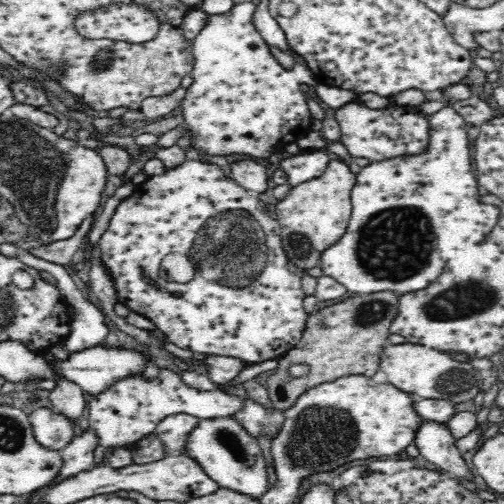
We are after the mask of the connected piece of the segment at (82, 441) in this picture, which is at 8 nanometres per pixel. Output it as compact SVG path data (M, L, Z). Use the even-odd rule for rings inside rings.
M88 427L80 434L74 436L70 444L66 444L61 449L63 458L63 465L60 474L55 478L52 485L61 482L62 478L68 476L76 476L78 472L88 470L95 466L94 464L94 449L100 445L98 435L95 434L94 429Z

